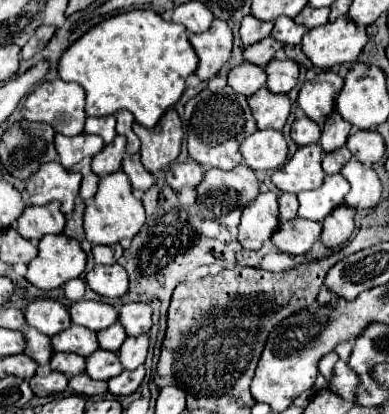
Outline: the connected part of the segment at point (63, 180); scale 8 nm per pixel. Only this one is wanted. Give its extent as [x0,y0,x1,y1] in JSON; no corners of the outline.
[26,162,80,214]

